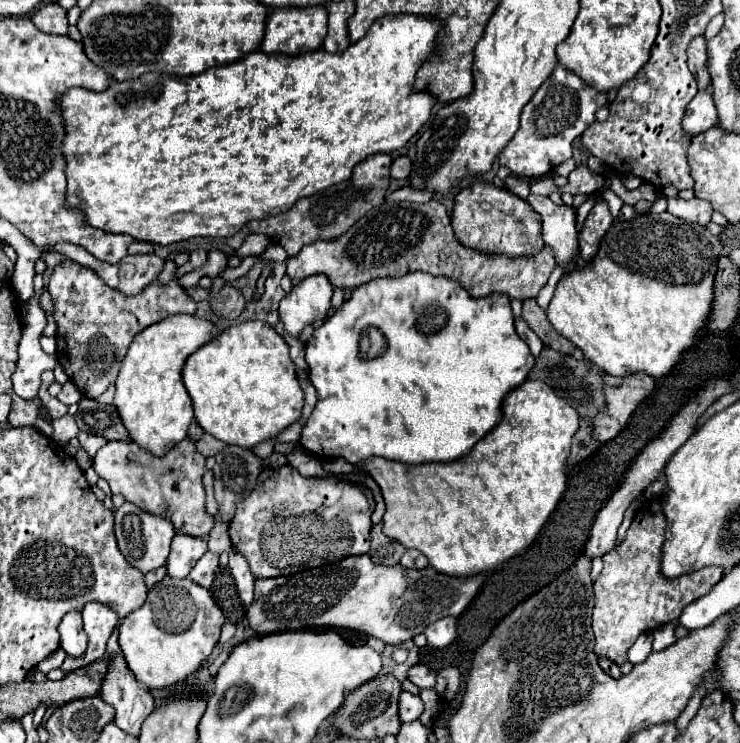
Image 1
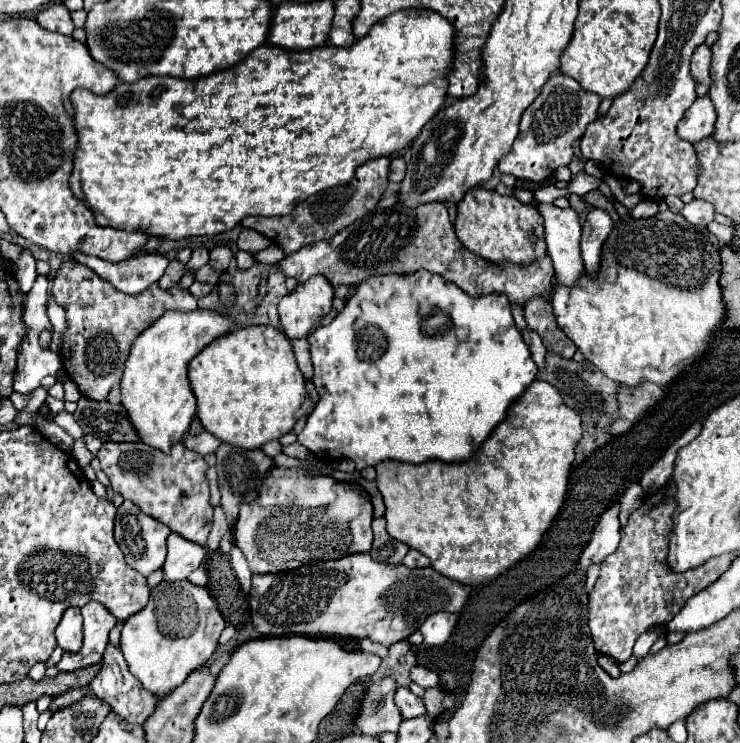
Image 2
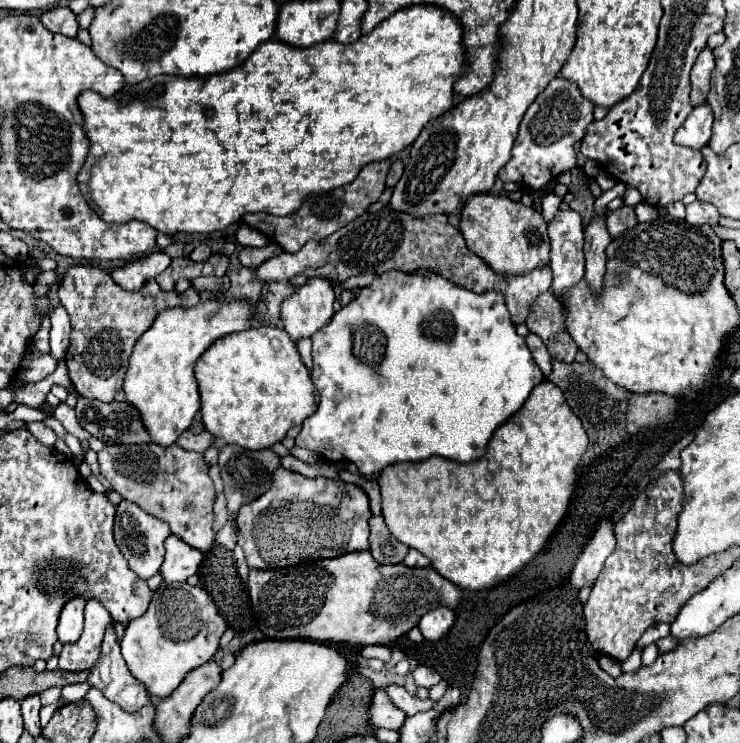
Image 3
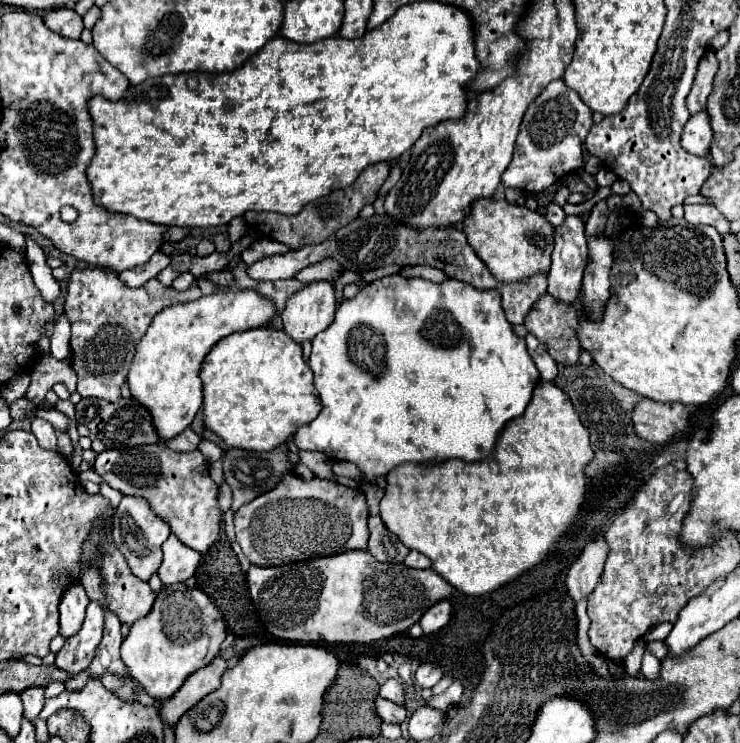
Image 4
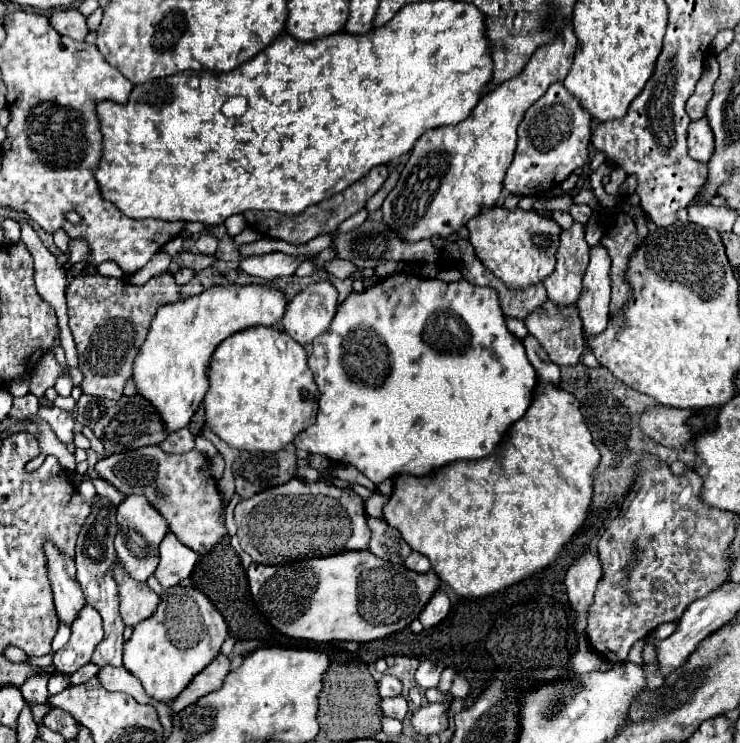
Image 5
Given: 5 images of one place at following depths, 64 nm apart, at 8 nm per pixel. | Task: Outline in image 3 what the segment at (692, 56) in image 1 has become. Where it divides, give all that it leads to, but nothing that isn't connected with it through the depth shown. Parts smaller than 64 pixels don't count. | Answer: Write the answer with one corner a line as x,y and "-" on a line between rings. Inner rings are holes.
704,48
698,54
698,60
694,62
694,68
692,68
692,74
690,74
690,78
692,78
692,104
694,106
706,102
706,96
708,96
708,90
710,90
712,70
714,70
712,50

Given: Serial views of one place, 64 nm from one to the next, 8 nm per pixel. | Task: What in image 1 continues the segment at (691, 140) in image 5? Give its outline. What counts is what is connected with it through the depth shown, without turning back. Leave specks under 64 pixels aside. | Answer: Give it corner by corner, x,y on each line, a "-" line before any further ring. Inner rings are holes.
704,90
704,92
696,92
696,96
690,100
682,126
690,136
696,136
712,128
716,120
718,120
718,112
714,106
714,98
708,90

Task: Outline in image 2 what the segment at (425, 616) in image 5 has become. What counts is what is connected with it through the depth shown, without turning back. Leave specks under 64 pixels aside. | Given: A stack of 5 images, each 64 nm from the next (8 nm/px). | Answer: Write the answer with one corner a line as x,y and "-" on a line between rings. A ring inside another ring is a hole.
448,612
432,614
420,628
420,632
424,636
424,642
428,646
442,646
442,644
446,644
450,640
450,636
452,636
456,620
458,620
456,614
448,614

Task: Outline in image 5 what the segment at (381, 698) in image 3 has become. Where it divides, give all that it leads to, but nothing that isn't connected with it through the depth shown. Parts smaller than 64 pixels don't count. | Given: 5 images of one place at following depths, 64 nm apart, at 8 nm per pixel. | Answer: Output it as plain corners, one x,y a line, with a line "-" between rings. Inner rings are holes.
396,696
396,698
382,698
380,700
380,708
382,708
382,714
388,716
388,718
396,718
396,720
404,720
406,712
408,712
408,704
402,696

